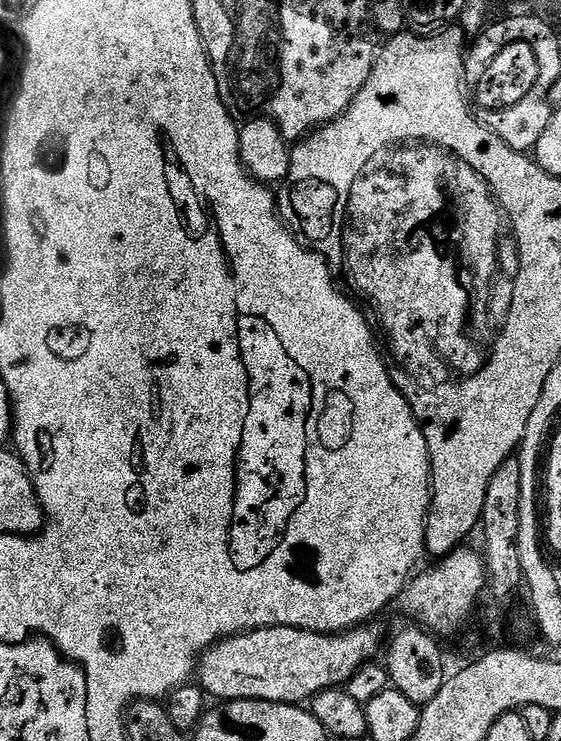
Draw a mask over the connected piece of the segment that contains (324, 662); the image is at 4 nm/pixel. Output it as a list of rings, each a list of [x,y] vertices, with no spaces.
[[[372,626],[350,628],[347,632],[325,634],[301,628],[259,628],[253,632],[242,632],[239,636],[229,636],[212,645],[198,660],[199,687],[209,697],[217,696],[220,702],[229,700],[261,700],[275,704],[303,705],[311,701],[319,692],[347,685],[357,670],[373,659],[376,651],[381,651],[380,632]]]

